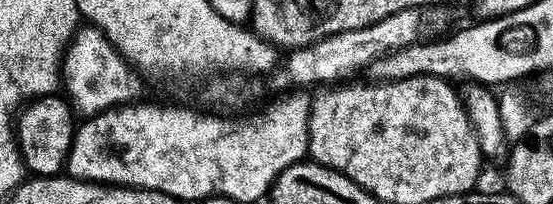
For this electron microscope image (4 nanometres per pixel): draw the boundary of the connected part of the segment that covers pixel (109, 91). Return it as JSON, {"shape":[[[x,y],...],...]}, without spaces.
{"shape":[[[93,25],[79,26],[78,32],[74,34],[73,41],[66,48],[62,77],[64,91],[65,87],[67,91],[65,94],[73,110],[82,117],[98,115],[110,107],[132,103],[143,98],[143,76],[110,44],[101,29]]]}

